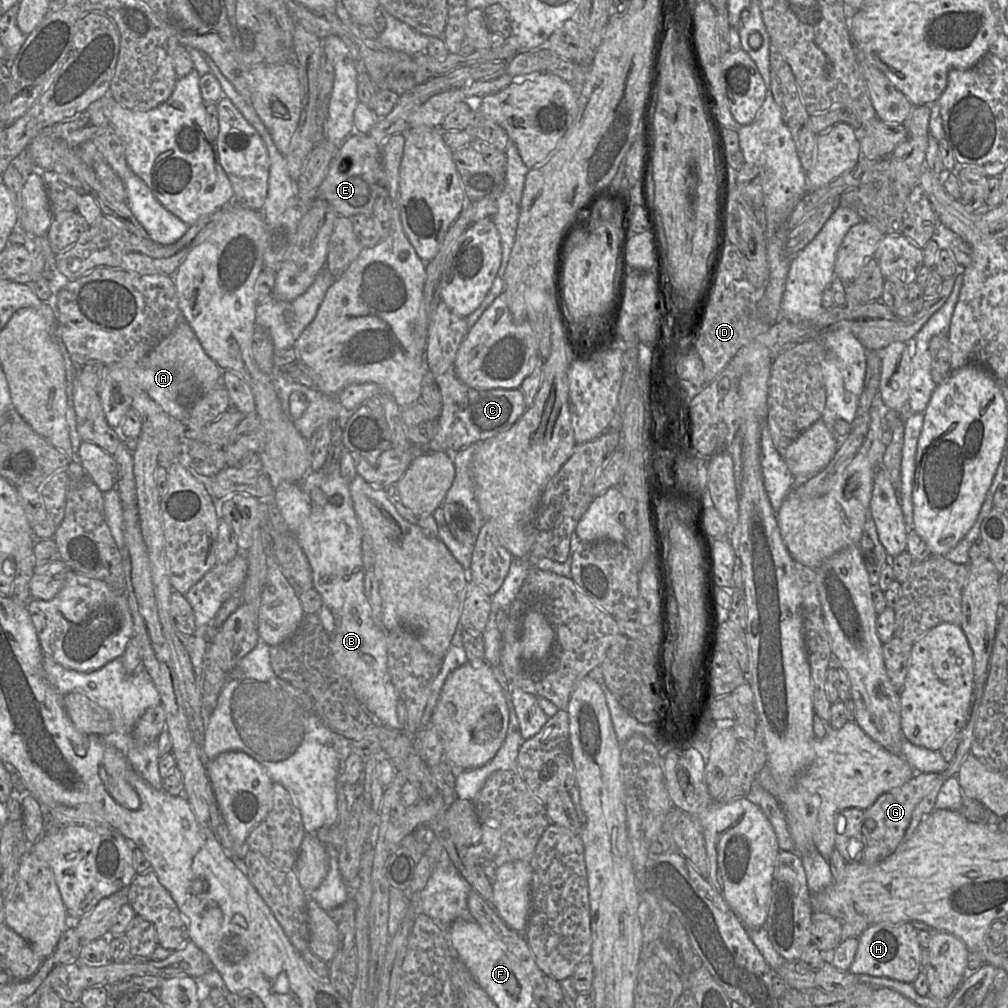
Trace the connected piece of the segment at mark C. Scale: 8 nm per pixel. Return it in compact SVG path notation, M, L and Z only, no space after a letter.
M443 301L439 303L429 320L426 343L426 370L428 369L432 373L440 389L442 395L442 412L440 414L440 420L438 420L437 432L429 443L426 446L414 445L425 449L426 452L455 452L470 444L480 443L510 428L528 408L524 402L523 394L519 389L495 388L478 390L465 385L459 379L455 367L456 356L468 331L467 319L454 313Z

